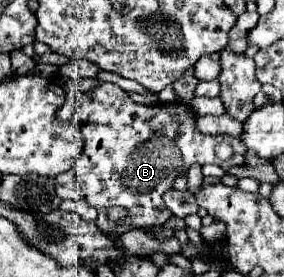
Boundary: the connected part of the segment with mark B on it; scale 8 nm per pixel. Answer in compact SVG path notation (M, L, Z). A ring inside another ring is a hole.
M100 83L90 91L80 91L76 97L76 107L72 113L70 123L74 127L78 127L78 131L84 135L84 153L82 157L74 163L74 167L66 173L60 173L56 177L56 193L62 199L72 199L72 201L88 201L92 207L96 207L98 211L98 229L106 235L112 233L124 233L130 227L158 227L164 225L172 213L168 207L164 207L162 203L162 195L166 191L172 189L172 181L178 175L188 173L190 165L200 163L214 163L218 167L222 167L226 173L230 167L242 165L244 163L244 153L246 147L242 147L242 143L238 143L238 139L234 137L234 157L228 161L220 161L214 153L214 145L218 141L222 141L222 137L208 137L202 135L196 127L196 115L194 111L190 111L190 107L182 105L182 103L170 103L170 105L136 105L132 103L130 95L120 89L114 83ZM112 205L122 205L130 209L130 221L126 219L122 225L110 221L106 217L106 209Z

